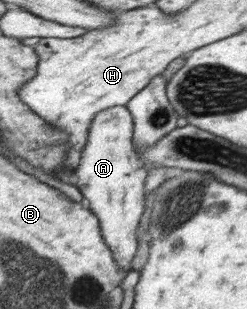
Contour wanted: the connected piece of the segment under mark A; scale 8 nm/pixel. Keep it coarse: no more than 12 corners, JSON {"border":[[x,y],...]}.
{"border":[[127,106],[91,122],[73,184],[132,270],[147,167]]}

